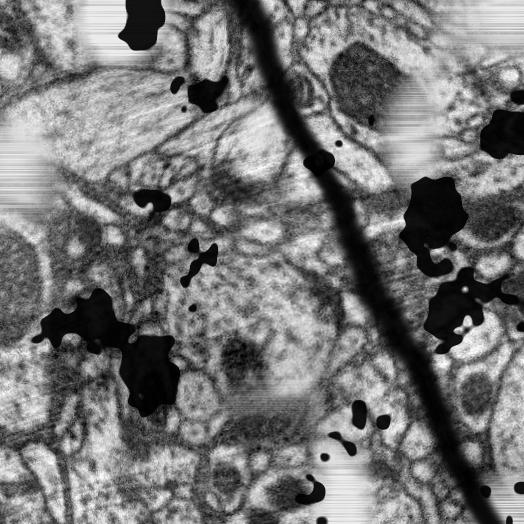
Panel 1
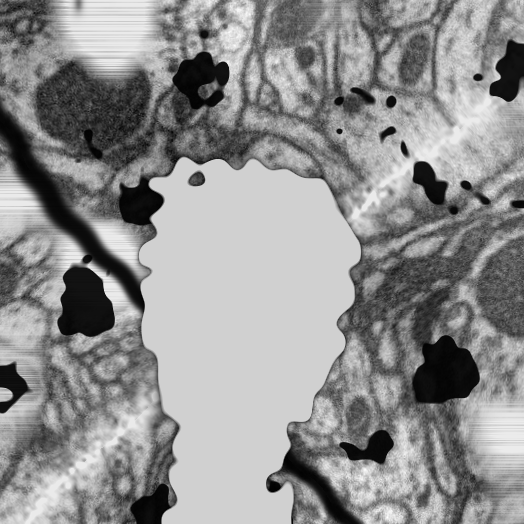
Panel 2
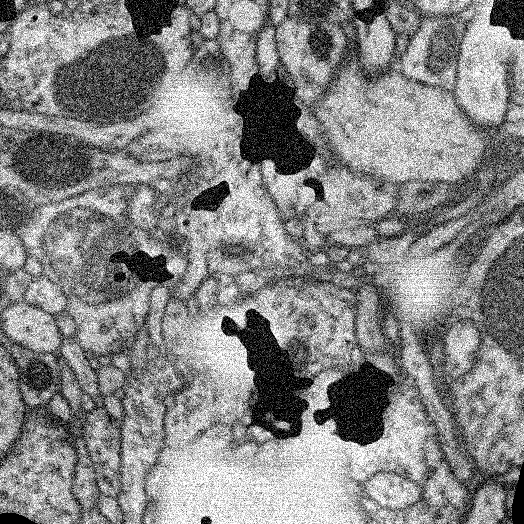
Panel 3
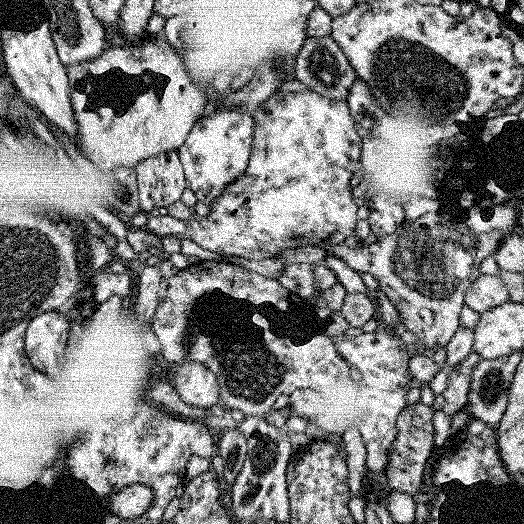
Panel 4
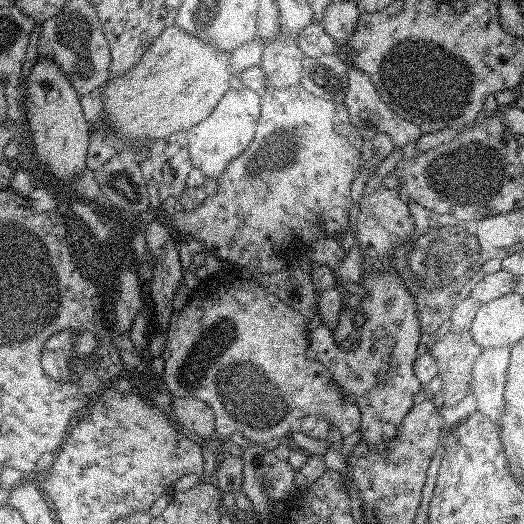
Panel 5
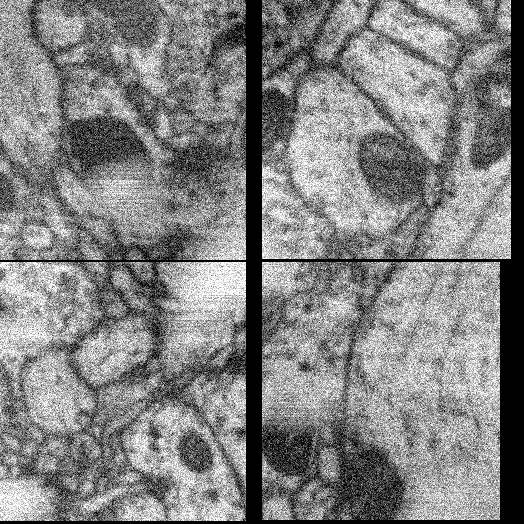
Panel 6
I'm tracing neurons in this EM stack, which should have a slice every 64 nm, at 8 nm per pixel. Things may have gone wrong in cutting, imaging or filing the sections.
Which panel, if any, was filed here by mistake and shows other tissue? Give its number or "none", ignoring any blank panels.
6

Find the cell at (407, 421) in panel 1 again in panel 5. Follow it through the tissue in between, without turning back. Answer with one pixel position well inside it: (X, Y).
(236, 351)

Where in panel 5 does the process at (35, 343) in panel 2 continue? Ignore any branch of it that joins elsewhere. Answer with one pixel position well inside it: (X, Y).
(500, 322)

